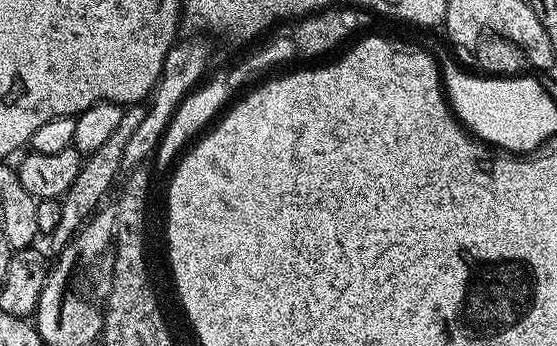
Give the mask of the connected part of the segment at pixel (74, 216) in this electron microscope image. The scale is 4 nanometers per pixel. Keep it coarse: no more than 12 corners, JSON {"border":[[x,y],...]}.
{"border":[[124,108],[117,131],[82,158],[49,235],[66,246],[124,168],[146,108]]}

